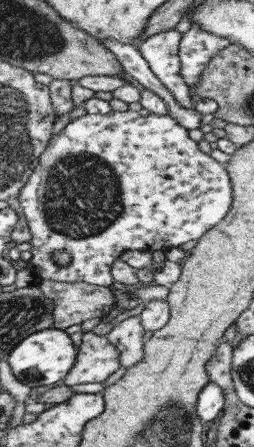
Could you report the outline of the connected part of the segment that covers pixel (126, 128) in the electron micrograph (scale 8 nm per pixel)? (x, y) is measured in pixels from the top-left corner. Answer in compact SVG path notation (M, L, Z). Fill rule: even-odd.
M126 110L124 112L111 111L106 115L87 113L70 121L60 133L54 136L53 142L42 154L41 163L22 188L20 197L27 223L33 233L33 238L30 241L32 257L29 261L29 267L35 277L41 281L46 279L64 282L86 282L110 288L110 285L115 281L112 272L113 263L120 259L125 250L152 251L176 247L187 241L196 241L201 235L208 233L214 226L224 221L231 204L231 185L224 164L216 163L214 158L208 157L206 153L200 153L198 147L196 147L196 142L186 137L186 131L176 131L176 129L182 129L182 127L176 125L176 122L172 121L172 118L167 114L150 113L143 117L138 112ZM54 251L68 251L72 255L72 261L70 261L72 265L70 267L56 265L54 259L52 259Z

